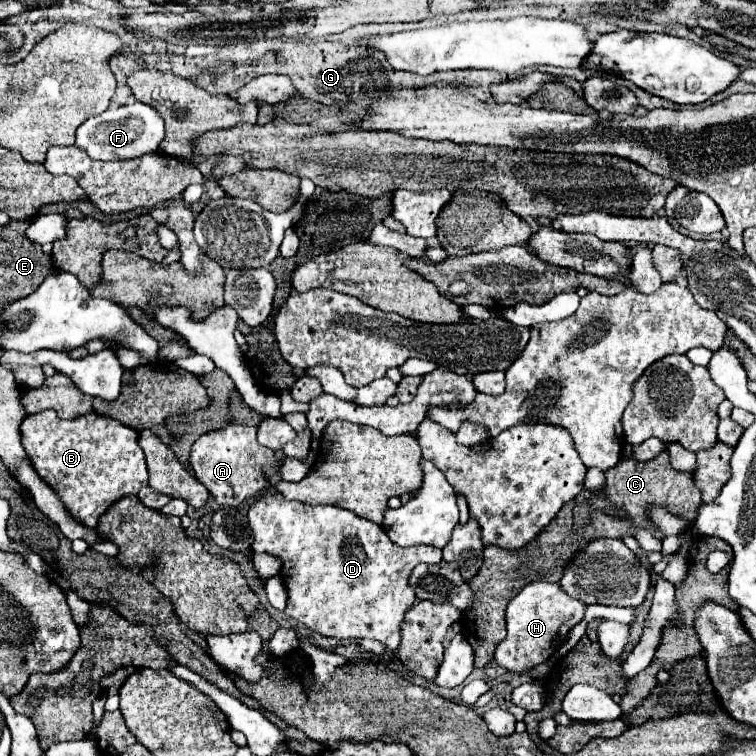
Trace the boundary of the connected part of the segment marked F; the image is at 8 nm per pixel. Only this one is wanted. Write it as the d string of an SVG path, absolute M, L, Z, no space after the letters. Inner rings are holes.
M134 102L126 106L112 104L100 116L88 118L76 130L74 146L78 146L90 158L96 158L96 160L132 160L144 154L158 152L158 146L162 140L164 140L164 118L158 114L156 108L142 102Z

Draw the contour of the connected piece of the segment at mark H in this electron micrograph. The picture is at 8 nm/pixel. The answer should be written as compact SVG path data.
M530 582L508 604L506 610L508 636L496 646L494 660L498 662L500 668L512 674L518 676L528 674L532 668L546 662L550 654L566 642L568 632L578 622L582 622L584 612L586 612L586 604L568 596L558 584Z

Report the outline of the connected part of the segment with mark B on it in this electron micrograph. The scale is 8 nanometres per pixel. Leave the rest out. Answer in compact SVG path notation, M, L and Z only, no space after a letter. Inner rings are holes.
M44 410L32 416L26 416L20 424L22 446L30 456L30 462L38 476L58 494L64 502L66 510L88 528L96 528L98 518L122 496L136 494L142 486L148 484L148 470L144 462L144 452L138 444L138 432L120 424L114 418L90 412L86 416L78 416L74 420L62 420L54 410Z

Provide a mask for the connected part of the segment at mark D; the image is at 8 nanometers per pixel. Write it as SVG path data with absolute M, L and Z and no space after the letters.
M270 482L266 494L248 508L248 520L254 530L254 552L270 552L282 560L280 578L288 590L284 614L302 622L306 628L330 638L370 638L390 650L400 646L400 622L414 604L414 590L408 586L410 570L420 562L440 562L442 550L434 546L400 548L390 542L380 524L358 518L336 506L308 506L286 500Z

